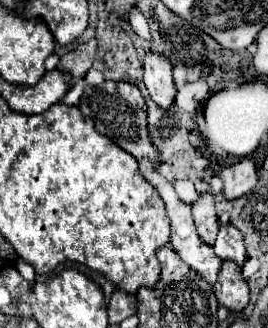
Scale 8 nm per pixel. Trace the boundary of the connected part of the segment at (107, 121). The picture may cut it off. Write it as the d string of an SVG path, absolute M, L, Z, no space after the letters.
M103 82L101 86L87 86L79 100L79 110L83 116L95 122L95 130L107 138L111 138L119 148L129 152L135 158L151 158L153 164L159 164L157 150L153 148L147 132L147 112L145 100L135 84L129 82Z

